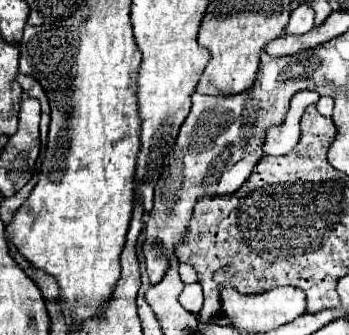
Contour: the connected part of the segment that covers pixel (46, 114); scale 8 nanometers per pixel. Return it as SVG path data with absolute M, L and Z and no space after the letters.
M18 73L18 83L20 87L30 95L30 97L36 97L40 103L42 103L42 121L40 121L40 131L42 131L42 147L46 145L46 135L48 135L48 121L50 121L50 105L48 105L48 99L46 99L46 93L42 91L40 83L36 79L32 79L30 75L20 75Z

